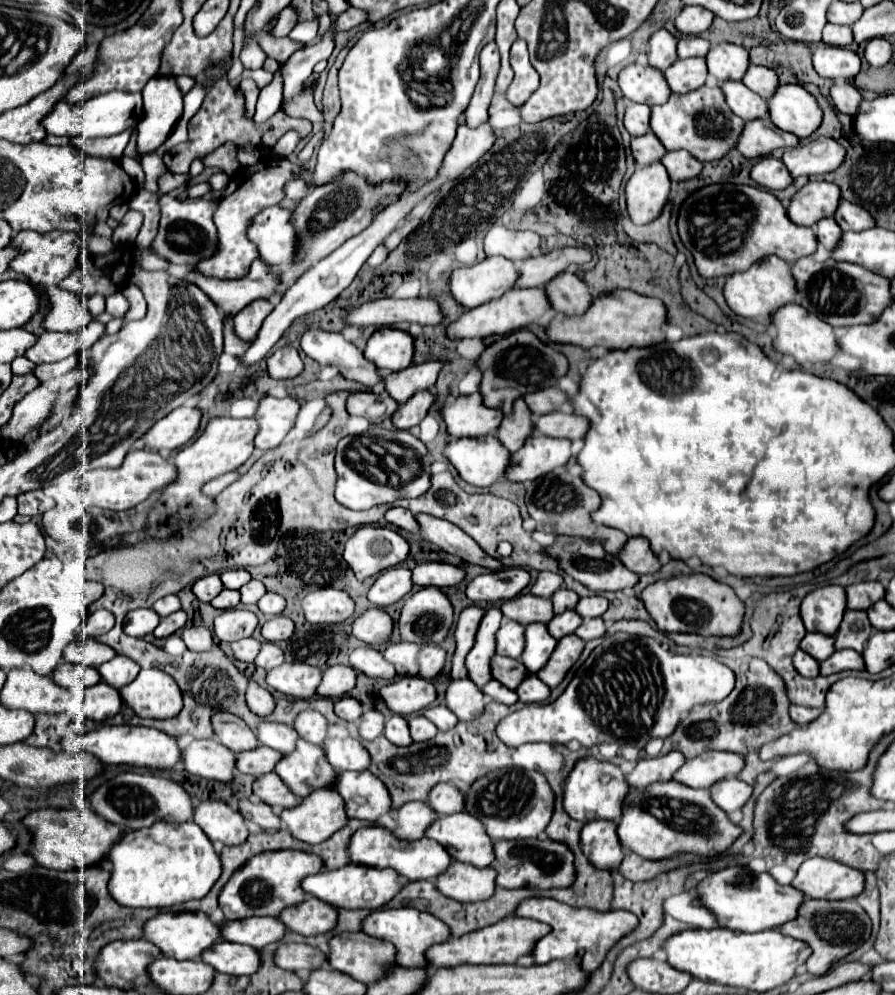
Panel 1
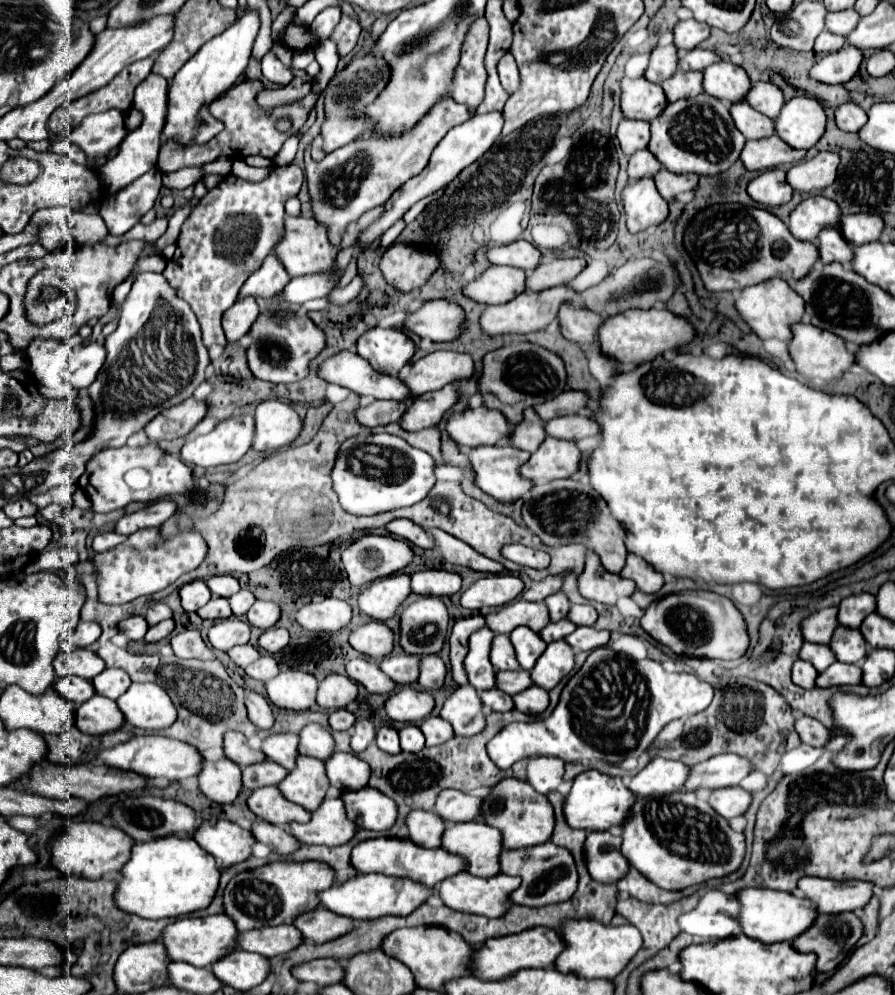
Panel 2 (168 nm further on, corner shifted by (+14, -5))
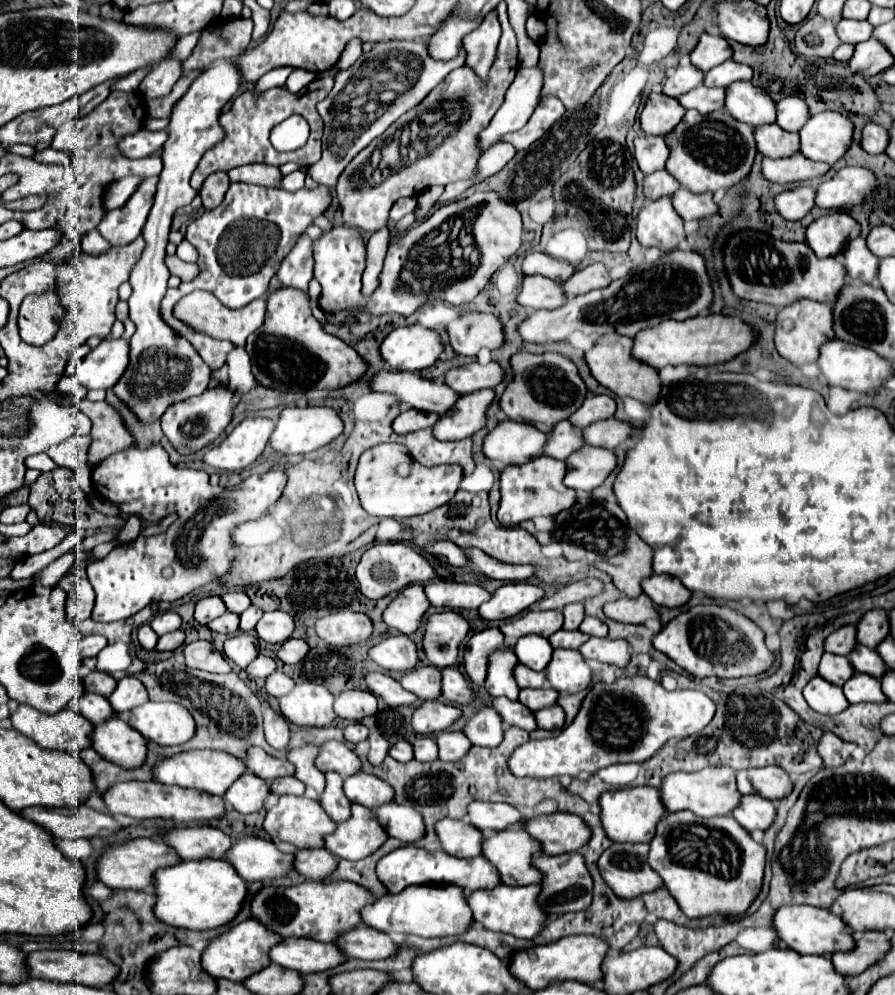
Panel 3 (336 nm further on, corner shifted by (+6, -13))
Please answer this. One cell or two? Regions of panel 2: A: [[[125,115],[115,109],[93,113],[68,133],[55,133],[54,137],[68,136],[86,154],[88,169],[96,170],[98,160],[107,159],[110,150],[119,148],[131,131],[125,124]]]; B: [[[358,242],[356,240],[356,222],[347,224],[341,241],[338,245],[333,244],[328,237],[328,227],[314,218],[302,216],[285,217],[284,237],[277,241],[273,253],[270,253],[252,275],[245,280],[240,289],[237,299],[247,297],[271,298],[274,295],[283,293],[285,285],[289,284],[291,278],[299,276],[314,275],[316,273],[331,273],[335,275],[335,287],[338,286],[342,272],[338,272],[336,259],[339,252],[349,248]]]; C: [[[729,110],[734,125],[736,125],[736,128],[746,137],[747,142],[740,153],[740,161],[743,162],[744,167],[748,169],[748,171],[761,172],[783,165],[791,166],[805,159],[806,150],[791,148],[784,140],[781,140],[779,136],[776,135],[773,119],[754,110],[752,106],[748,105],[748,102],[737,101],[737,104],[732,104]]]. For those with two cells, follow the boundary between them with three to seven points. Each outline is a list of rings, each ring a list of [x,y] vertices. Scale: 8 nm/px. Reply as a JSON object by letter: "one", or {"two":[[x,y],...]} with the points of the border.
{"A":"one","B":{"two":[[272,253],[285,267],[291,277]]},"C":{"two":[[775,135],[764,136],[760,139],[749,139],[747,141]]}}

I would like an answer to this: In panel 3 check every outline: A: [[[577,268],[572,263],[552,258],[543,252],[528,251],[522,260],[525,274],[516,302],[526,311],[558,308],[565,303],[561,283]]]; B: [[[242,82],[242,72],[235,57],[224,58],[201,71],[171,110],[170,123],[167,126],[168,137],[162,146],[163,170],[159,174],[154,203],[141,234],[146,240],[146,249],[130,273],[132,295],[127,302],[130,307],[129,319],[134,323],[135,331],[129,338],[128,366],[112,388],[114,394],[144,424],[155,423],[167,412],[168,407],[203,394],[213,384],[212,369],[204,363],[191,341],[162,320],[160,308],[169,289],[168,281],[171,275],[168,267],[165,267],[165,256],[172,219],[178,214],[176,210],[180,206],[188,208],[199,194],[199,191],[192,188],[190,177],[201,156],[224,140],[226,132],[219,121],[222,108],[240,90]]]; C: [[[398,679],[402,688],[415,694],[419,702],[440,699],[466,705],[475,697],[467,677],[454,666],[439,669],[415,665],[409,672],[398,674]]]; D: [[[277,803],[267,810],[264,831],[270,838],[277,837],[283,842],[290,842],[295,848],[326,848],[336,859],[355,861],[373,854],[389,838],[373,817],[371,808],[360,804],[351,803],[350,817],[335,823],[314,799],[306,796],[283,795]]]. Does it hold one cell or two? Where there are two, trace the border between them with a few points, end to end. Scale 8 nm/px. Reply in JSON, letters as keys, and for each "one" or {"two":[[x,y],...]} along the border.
{"A":{"two":[[525,275],[540,274],[560,283]]},"B":"one","C":{"two":[[441,669],[440,684],[440,698]]},"D":{"two":[[336,823],[332,831],[322,839],[323,847]]}}

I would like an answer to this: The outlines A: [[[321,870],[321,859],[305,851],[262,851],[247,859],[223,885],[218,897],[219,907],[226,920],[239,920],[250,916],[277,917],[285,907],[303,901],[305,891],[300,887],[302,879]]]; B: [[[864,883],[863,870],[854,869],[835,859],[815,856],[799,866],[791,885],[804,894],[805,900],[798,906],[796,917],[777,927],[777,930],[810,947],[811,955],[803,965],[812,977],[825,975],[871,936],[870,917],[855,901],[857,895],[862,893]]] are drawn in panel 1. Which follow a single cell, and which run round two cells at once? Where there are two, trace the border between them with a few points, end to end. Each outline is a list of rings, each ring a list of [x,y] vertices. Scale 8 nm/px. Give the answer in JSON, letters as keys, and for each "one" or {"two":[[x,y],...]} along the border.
{"A":"one","B":{"two":[[854,898],[828,899],[808,897],[805,899]]}}

